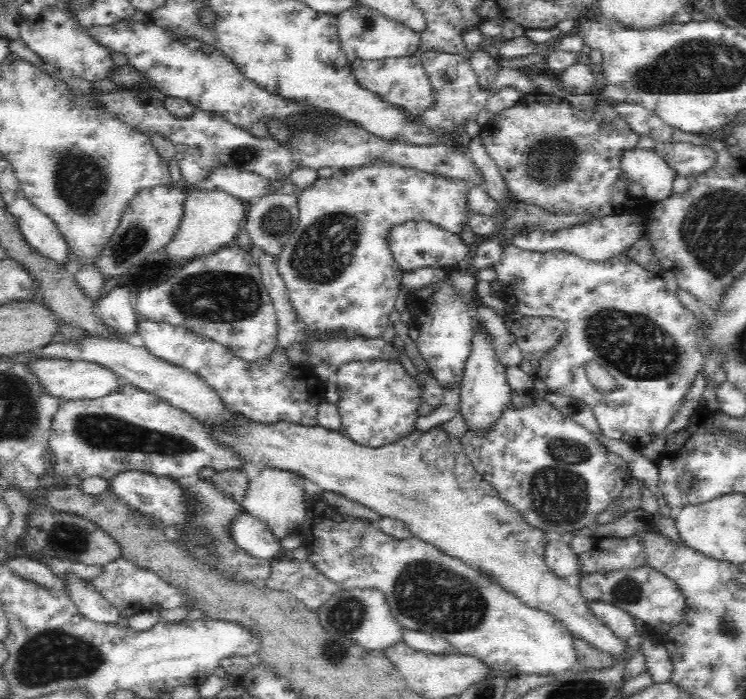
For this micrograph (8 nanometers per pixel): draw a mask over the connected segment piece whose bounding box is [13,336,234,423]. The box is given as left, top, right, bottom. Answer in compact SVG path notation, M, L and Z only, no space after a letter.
M91 336L81 340L54 340L39 350L34 350L34 352L26 352L26 354L14 356L13 360L23 363L36 357L60 357L62 359L80 359L81 361L98 363L108 367L114 373L122 374L126 382L144 391L158 395L171 406L190 413L199 421L214 421L214 423L231 421L231 416L234 415L222 405L218 395L195 374L160 360L152 356L144 347L136 347L128 342L120 340L100 341L93 339Z

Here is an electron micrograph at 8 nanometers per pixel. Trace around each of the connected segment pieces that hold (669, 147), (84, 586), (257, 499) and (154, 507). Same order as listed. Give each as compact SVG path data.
M659 143L654 146L654 150L664 159L668 167L688 178L698 172L706 172L714 164L714 153L706 145Z
M70 572L66 573L63 576L61 582L57 580L62 587L64 594L69 598L69 601L72 602L72 605L76 607L76 611L80 612L80 615L84 616L86 619L97 624L106 624L106 625L117 625L120 620L120 609L104 596L104 593L96 589L96 585L92 583L92 580L78 578L78 576L73 576Z
M264 468L258 472L255 478L249 480L241 505L250 516L260 522L265 522L270 531L281 540L297 529L308 517L306 516L305 489L307 481L304 475L292 471Z
M124 469L117 472L109 481L109 490L117 496L122 504L134 507L145 516L154 517L172 525L173 530L187 523L185 518L184 497L176 480L162 478L154 474L134 469Z

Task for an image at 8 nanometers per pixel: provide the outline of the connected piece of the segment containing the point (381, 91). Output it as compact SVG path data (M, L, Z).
M414 55L384 58L382 61L356 61L351 63L350 69L361 87L380 95L382 99L392 104L401 106L409 113L424 114L436 105L434 89L426 76L420 58Z

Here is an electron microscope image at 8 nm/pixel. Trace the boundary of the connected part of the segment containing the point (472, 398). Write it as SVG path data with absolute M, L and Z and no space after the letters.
M476 328L472 338L470 358L466 361L459 390L459 414L464 419L467 430L472 434L488 434L509 408L512 394L514 390L508 385L506 367L494 356L489 336L483 330Z

